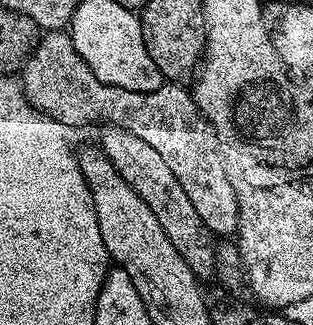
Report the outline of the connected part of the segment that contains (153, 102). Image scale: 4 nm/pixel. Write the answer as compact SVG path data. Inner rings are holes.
M64 30L51 31L38 38L37 47L20 72L19 82L25 99L36 111L59 121L67 129L106 119L106 124L147 141L147 145L167 161L171 173L179 177L183 193L187 193L191 205L195 205L195 213L199 213L205 228L217 237L236 236L239 221L237 194L229 180L217 135L184 86L169 81L154 91L109 87L95 77L75 49L73 38Z

